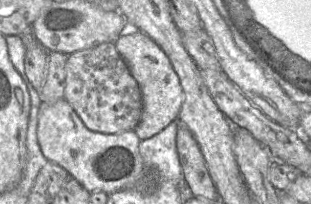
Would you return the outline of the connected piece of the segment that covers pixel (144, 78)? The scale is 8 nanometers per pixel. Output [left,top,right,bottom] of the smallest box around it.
[114,23,183,140]

